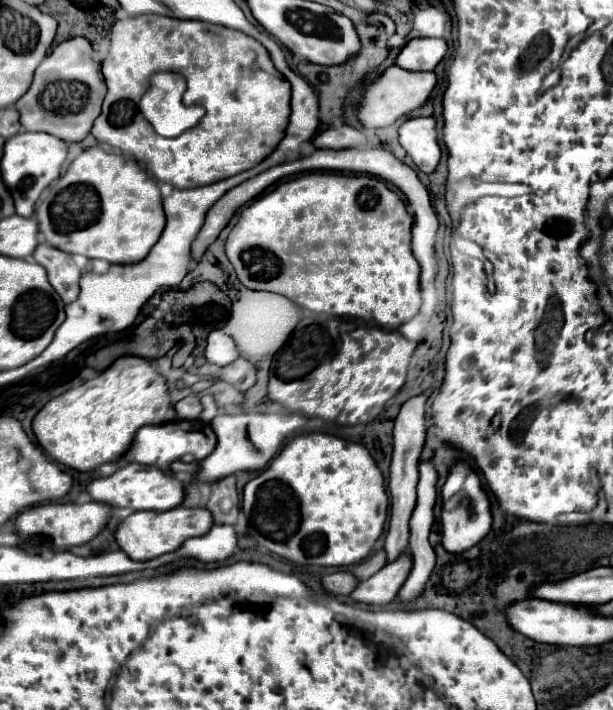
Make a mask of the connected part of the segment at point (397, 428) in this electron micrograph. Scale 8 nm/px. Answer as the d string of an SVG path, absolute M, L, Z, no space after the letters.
M418 395L408 399L398 417L396 417L396 425L394 425L394 455L392 455L392 465L390 465L390 497L392 497L392 509L390 509L390 527L386 533L386 543L384 543L384 551L386 551L386 563L392 563L394 559L398 559L402 553L408 551L408 539L410 539L410 517L416 505L416 485L418 485L418 457L422 453L424 447L424 439L426 439L426 395Z

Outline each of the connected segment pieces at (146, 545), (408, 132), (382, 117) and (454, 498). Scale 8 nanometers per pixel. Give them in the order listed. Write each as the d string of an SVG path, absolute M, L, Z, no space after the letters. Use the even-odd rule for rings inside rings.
M174 507L170 511L138 511L118 525L116 541L122 551L134 561L150 561L164 553L180 549L190 537L200 537L214 525L214 515L206 507Z
M414 117L398 127L400 145L424 173L432 173L442 155L434 127L436 121L432 117Z
M392 65L382 75L372 79L370 85L366 85L358 105L358 123L364 129L388 127L394 121L398 121L402 115L408 115L414 109L418 109L430 97L434 85L436 85L434 73L414 73L414 71L406 71Z
M456 463L452 467L442 487L442 499L442 547L448 553L464 553L488 535L492 525L490 501L480 485L478 475L466 463Z

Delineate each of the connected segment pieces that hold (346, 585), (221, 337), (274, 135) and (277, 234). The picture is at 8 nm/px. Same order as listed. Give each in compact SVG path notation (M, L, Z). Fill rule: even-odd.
M338 571L338 573L322 577L322 587L332 595L350 595L354 591L356 583L358 583L356 577L346 571Z
M216 329L208 335L208 347L206 347L204 355L210 363L220 365L220 367L226 367L226 365L234 363L240 357L238 347L234 345L234 339L220 329Z
M138 15L116 21L110 33L110 51L102 61L102 75L108 87L108 93L102 103L102 113L92 125L92 135L100 143L108 143L142 163L152 175L176 189L192 189L198 185L208 185L236 173L242 173L262 159L278 145L278 139L284 137L290 115L290 83L274 69L268 51L254 41L252 37L226 29L222 25L206 25L202 21L182 21L162 15ZM158 71L176 71L182 73L188 81L184 93L186 103L204 105L206 115L200 119L198 127L182 133L178 139L166 139L154 133L152 125L146 123L138 109L142 91L146 91L148 77Z
M306 173L280 183L242 209L238 223L226 239L226 255L238 279L248 289L284 295L312 311L362 317L364 321L376 321L382 327L398 329L402 323L410 321L422 305L418 287L420 265L410 249L410 227L412 217L404 201L380 177Z

